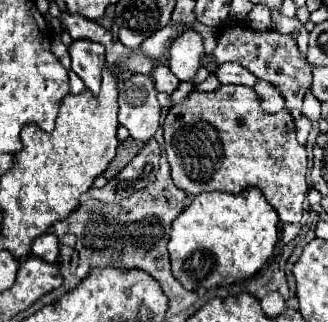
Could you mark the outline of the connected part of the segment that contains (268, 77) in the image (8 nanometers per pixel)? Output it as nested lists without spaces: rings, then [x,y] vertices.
[[[232,26],[232,28],[226,28],[220,32],[218,46],[212,54],[218,64],[238,62],[244,68],[248,68],[256,78],[274,84],[286,98],[288,110],[302,110],[304,92],[312,86],[312,68],[308,66],[306,58],[300,54],[292,34],[278,34],[274,30],[252,32],[242,26]]]

